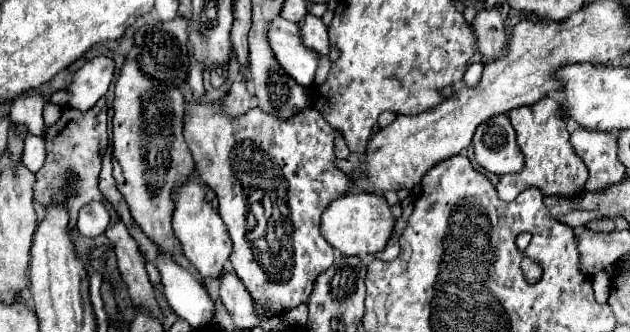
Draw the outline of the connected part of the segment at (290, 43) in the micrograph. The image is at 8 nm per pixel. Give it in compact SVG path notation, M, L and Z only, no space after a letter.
M274 18L266 30L268 44L272 46L276 62L284 72L302 86L314 82L314 72L318 68L318 54L308 50L300 40L300 28L284 18Z

